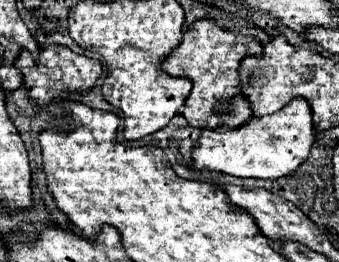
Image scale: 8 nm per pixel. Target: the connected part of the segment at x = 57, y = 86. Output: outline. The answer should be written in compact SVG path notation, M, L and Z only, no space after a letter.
M40 48L40 56L38 60L16 60L18 68L22 70L24 74L24 84L28 88L28 94L30 98L36 100L36 104L44 106L48 102L52 102L54 98L58 98L64 90L70 90L70 92L88 92L100 72L102 72L102 64L98 60L92 60L92 58L86 58L82 54L76 54L72 52L70 48Z

